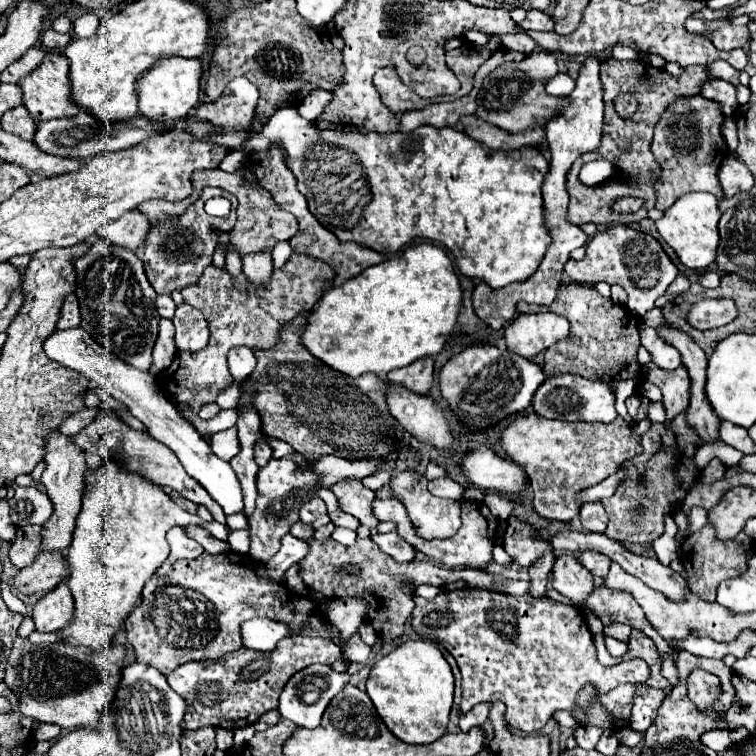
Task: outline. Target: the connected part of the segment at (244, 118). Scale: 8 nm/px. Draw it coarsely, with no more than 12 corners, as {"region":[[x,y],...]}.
{"region":[[247,78],[201,104],[193,120],[249,128],[259,94]]}

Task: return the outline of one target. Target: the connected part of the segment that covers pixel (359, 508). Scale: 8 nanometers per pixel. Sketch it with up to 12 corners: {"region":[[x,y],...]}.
{"region":[[361,482],[331,486],[339,508],[367,528],[377,528],[373,492]]}

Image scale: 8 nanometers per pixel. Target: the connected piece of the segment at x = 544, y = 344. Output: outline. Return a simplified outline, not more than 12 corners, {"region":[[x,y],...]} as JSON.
{"region":[[519,314],[505,328],[507,348],[533,360],[569,336],[565,316]]}

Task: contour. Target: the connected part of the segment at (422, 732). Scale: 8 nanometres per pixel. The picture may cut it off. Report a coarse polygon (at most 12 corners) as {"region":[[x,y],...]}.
{"region":[[407,640],[367,694],[407,744],[447,732],[453,674],[441,650]]}

